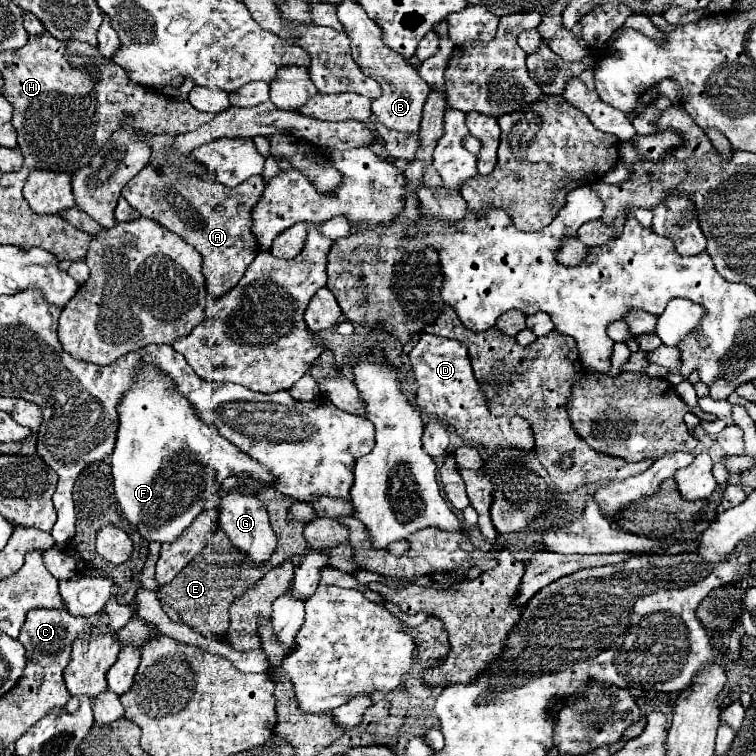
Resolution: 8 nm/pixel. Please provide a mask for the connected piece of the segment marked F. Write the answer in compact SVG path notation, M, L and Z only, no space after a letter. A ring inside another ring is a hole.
M145 367L137 375L137 383L123 395L119 403L119 431L117 443L111 455L111 469L115 479L115 497L119 507L143 539L149 543L173 543L191 523L193 519L207 507L205 499L211 499L219 493L223 479L229 475L249 473L255 479L265 483L273 481L273 475L255 463L249 455L239 451L231 441L219 435L213 425L203 423L187 399L183 399L171 385L171 379L161 375L155 367Z

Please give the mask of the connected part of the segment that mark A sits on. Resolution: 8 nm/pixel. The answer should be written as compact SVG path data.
M147 165L123 187L123 197L141 215L165 225L203 255L205 285L213 297L221 297L239 283L247 265L259 253L257 239L251 231L251 211L259 201L263 187L263 175L253 175L241 185L229 189L221 183L187 175L175 167L153 169Z

